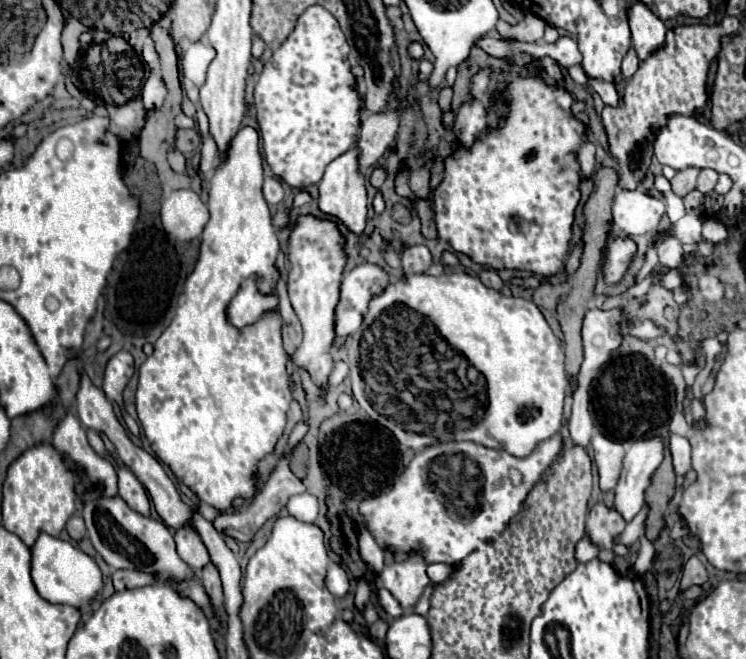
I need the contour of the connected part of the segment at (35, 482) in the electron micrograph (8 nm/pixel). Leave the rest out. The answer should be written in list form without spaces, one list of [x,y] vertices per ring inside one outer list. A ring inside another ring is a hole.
[[[38,444],[24,450],[10,466],[4,482],[4,528],[20,536],[26,546],[36,542],[40,532],[48,532],[50,536],[58,536],[68,518],[76,510],[76,490],[74,490],[74,474],[64,462],[62,454],[52,444]]]

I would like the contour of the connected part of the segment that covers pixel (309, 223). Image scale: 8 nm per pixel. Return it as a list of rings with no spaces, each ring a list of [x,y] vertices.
[[[312,214],[298,216],[288,236],[288,296],[290,304],[304,328],[300,348],[289,357],[296,366],[306,368],[316,384],[324,386],[332,372],[332,340],[334,340],[334,308],[340,300],[340,276],[346,266],[346,238],[334,220],[320,220]]]

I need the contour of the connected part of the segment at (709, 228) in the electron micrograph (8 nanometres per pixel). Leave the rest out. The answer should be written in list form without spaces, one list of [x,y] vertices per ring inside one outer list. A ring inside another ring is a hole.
[[[706,220],[704,230],[702,230],[702,238],[710,244],[718,244],[722,240],[722,224],[718,220]]]

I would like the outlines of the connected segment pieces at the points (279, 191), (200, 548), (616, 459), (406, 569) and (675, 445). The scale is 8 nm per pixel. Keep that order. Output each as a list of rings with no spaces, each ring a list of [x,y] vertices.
[[[270,176],[264,180],[264,198],[268,204],[280,204],[284,196],[284,186],[282,180],[276,176]]]
[[[182,526],[176,530],[176,548],[178,548],[178,554],[180,558],[190,564],[192,568],[200,570],[204,568],[204,564],[210,562],[210,556],[208,556],[208,550],[206,546],[202,544],[198,532],[192,528],[192,526]]]
[[[596,434],[592,438],[592,450],[594,450],[594,464],[600,476],[600,490],[610,492],[616,488],[618,478],[620,478],[624,448],[622,444],[608,440],[602,434]]]
[[[412,554],[406,562],[394,562],[380,572],[380,584],[400,602],[404,610],[416,606],[424,588],[430,584],[426,576],[426,564],[420,556]]]
[[[670,434],[670,452],[676,476],[684,476],[690,470],[690,444],[682,436]]]

